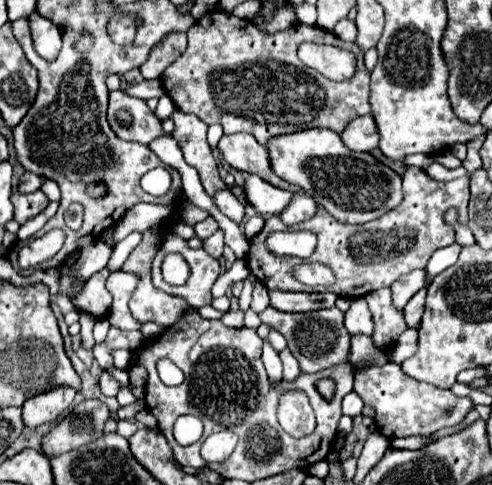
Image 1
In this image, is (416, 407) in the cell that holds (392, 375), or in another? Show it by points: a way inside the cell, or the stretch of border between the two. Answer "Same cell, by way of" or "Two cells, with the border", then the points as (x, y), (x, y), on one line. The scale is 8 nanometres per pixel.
Same cell, by way of (407, 389)

